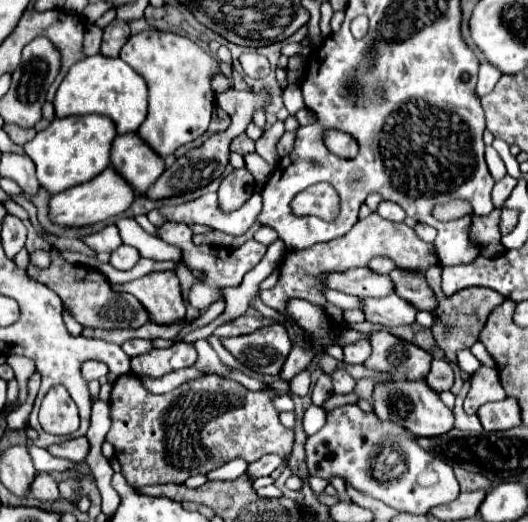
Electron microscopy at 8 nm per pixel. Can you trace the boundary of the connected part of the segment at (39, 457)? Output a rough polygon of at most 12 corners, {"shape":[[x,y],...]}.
{"shape":[[30,447],[36,471],[76,471],[76,463]]}

